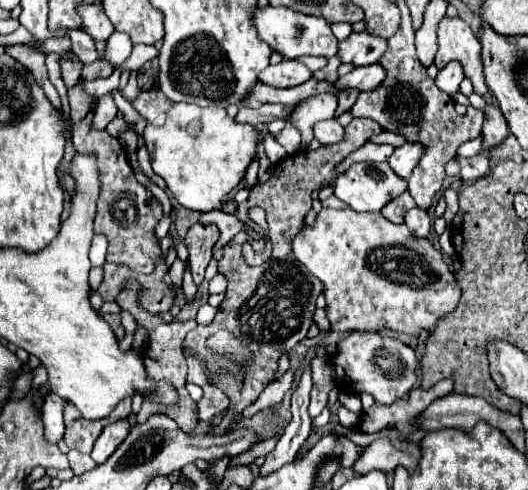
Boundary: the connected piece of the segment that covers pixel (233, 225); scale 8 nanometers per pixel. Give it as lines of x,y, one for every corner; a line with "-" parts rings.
208,211
208,213
202,213
200,215
200,221
202,223
212,223
220,229
220,237
213,248
213,254
215,254
219,249
224,247
236,233
240,231
246,231
246,235
252,239
252,241
260,241
260,235
250,229
246,223
240,223
240,219
236,215
228,215
224,211

